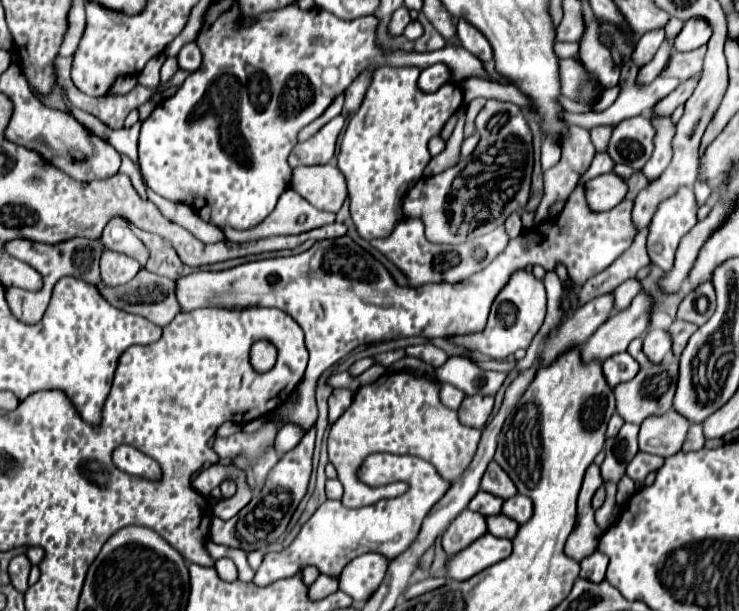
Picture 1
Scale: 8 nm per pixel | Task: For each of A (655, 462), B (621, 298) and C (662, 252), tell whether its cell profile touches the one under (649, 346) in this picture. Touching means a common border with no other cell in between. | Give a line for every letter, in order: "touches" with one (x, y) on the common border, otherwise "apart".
A: apart
B: apart
C: apart

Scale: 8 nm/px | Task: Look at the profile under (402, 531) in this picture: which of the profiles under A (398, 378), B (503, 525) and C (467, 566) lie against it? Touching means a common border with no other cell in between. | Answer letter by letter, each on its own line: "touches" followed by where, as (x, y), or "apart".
A: touches (392, 482)
B: apart
C: apart

